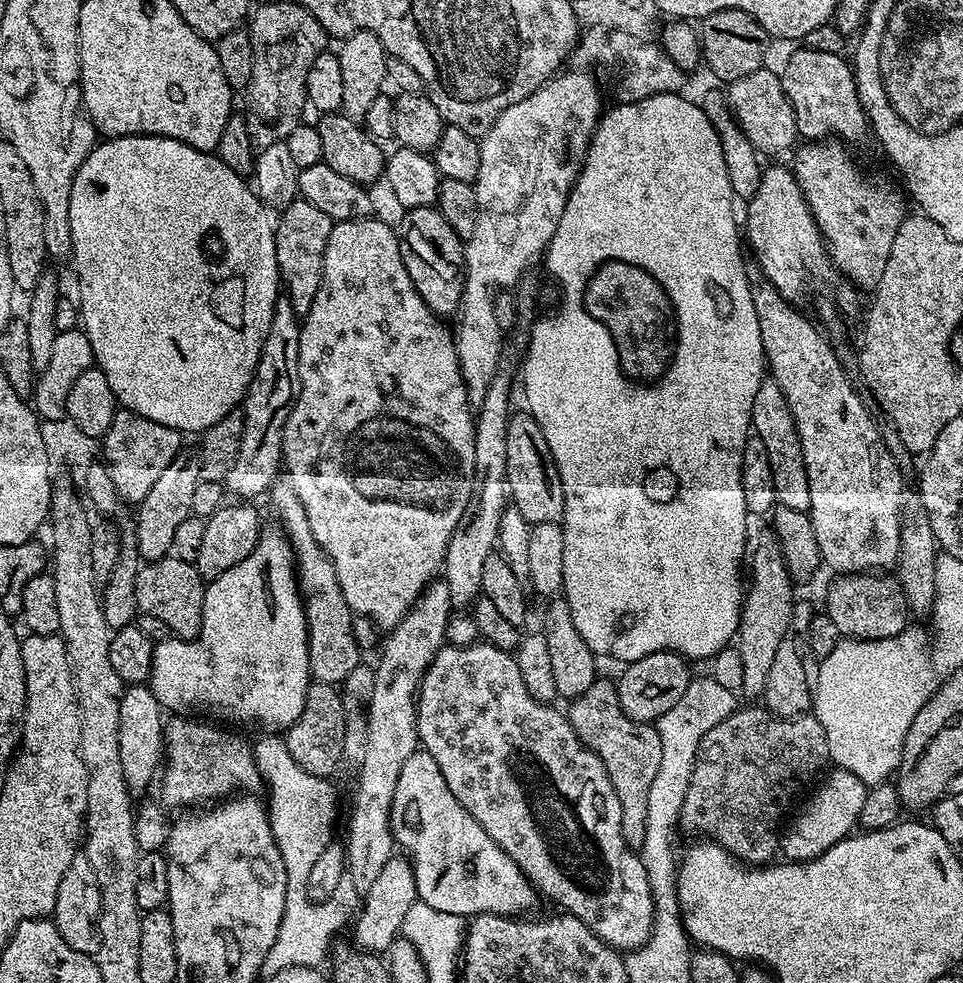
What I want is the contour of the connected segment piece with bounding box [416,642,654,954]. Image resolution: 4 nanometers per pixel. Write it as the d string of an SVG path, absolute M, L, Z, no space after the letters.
M477 642L477 643L475 643L475 644L470 644L470 645L466 645L466 646L464 646L464 647L453 647L453 646L445 646L445 647L443 647L443 648L441 648L441 650L440 650L440 653L438 653L438 655L437 655L437 656L436 656L436 657L435 657L435 658L434 658L434 662L433 662L433 663L432 663L432 665L430 665L430 667L429 667L429 668L428 668L428 669L427 669L427 670L426 670L426 674L425 674L425 675L424 675L424 677L423 677L423 678L422 678L422 682L421 682L421 683L420 683L420 695L419 695L419 696L417 696L417 697L416 697L416 729L417 729L417 730L418 730L418 734L419 734L419 735L420 735L420 744L421 744L421 745L422 745L422 748L423 748L423 751L425 751L425 752L428 752L428 753L429 753L429 754L430 754L430 758L434 758L434 762L438 762L438 770L442 770L442 778L446 778L446 786L447 786L447 787L448 787L448 789L449 789L449 790L450 790L450 794L454 794L454 798L455 798L455 799L456 799L456 800L457 800L457 801L458 801L458 803L459 803L459 804L461 804L461 806L463 806L463 808L464 808L464 809L466 809L466 811L468 811L468 812L469 812L469 814L471 814L471 816L472 816L472 817L473 817L473 818L474 818L474 819L475 819L475 820L476 820L476 821L477 821L477 822L478 822L478 826L482 826L482 830L486 830L486 834L490 834L490 838L494 838L494 842L495 842L495 843L496 843L496 845L498 845L498 846L499 846L499 848L501 848L501 850L503 850L503 852L504 852L504 853L505 853L505 854L506 854L506 855L507 855L507 856L509 856L509 857L510 857L510 858L514 858L514 862L515 862L515 863L516 863L516 864L517 864L517 866L519 866L519 867L520 867L520 869L521 869L521 870L522 870L522 871L524 871L524 873L525 873L525 874L526 874L526 878L527 878L527 879L528 879L528 881L529 881L529 882L530 882L530 883L532 883L532 886L533 886L533 888L535 888L535 889L536 889L536 891L537 891L537 893L539 893L539 895L540 895L540 896L541 896L541 897L544 897L544 896L549 896L549 898L550 898L550 899L552 899L552 900L553 900L553 902L554 902L554 903L556 903L556 904L557 904L557 906L558 906L558 907L560 907L560 908L557 908L557 909L560 909L560 910L563 910L563 911L564 911L564 912L565 912L565 913L567 913L567 915L569 915L569 916L573 916L573 917L574 917L574 918L578 918L578 919L579 919L579 920L581 920L581 921L582 921L582 923L583 923L583 924L584 924L584 925L586 925L586 927L588 927L588 928L589 928L589 929L590 929L590 930L591 930L591 932L592 932L592 933L594 933L594 935L595 935L595 936L596 936L596 937L597 937L597 938L599 938L599 939L600 939L600 940L601 940L601 941L602 941L602 942L603 942L603 944L609 944L609 946L610 946L610 947L612 947L612 948L615 948L615 949L617 949L617 950L619 950L619 951L620 951L620 952L621 952L621 953L624 953L624 954L627 954L627 953L629 953L629 952L632 952L632 951L633 951L633 950L634 950L634 949L635 949L635 948L640 948L640 947L642 947L642 946L643 946L643 945L644 945L644 943L646 943L646 942L647 942L647 940L648 940L648 939L649 939L649 938L650 938L650 934L651 934L651 933L652 933L652 923L653 923L653 922L654 922L654 902L653 902L653 901L652 901L652 891L651 891L651 890L650 890L650 882L649 882L649 881L648 881L648 879L647 879L647 878L646 878L646 866L645 866L645 865L644 865L644 863L643 863L643 862L641 862L641 860L640 860L640 857L639 857L639 855L637 855L637 853L636 853L636 852L635 852L635 851L634 851L634 850L633 850L633 849L632 849L632 848L631 848L631 846L630 846L630 845L628 845L628 843L627 843L627 842L626 842L626 838L625 838L625 837L624 837L624 835L623 835L623 834L622 834L622 802L618 802L618 794L614 794L614 786L613 786L613 785L612 785L612 783L611 783L611 782L610 782L610 774L606 774L606 766L604 766L604 765L603 765L603 764L602 764L602 762L601 762L601 761L600 761L600 759L599 759L599 758L598 758L598 754L594 754L594 753L593 753L593 752L591 752L591 750L589 750L589 749L588 749L588 748L587 748L587 746L586 746L586 745L584 745L584 743L583 743L583 742L581 742L581 740L580 740L580 739L579 739L579 738L578 738L578 734L577 734L577 733L576 733L576 731L575 731L575 730L574 730L574 729L572 729L572 724L571 724L571 723L570 723L570 722L569 722L569 721L568 721L568 718L567 718L567 715L565 715L565 713L564 713L564 712L563 712L563 711L561 711L561 709L560 709L560 712L559 712L559 710L558 710L558 709L556 709L556 708L552 708L552 707L556 707L556 706L553 706L553 705L552 705L552 704L551 704L551 703L548 703L548 702L545 702L545 701L542 701L542 700L535 700L535 699L534 699L534 697L533 697L533 696L532 696L532 695L531 695L531 694L530 694L530 690L526 690L526 682L525 682L525 681L524 681L524 679L522 679L522 670L521 670L521 669L520 669L520 667L519 667L519 666L518 666L518 662L517 662L517 661L516 661L516 658L515 658L515 655L513 655L513 653L511 653L511 652L503 652L503 651L502 651L502 650L498 650L498 649L497 649L497 648L495 648L495 647L494 647L494 645L492 645L492 644L489 644L489 643L487 643L487 642Z

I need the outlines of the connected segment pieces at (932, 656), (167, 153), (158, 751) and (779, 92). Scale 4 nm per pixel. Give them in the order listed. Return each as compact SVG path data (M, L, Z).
M909 626L886 639L842 638L834 650L821 659L812 712L826 732L829 759L836 762L841 771L854 774L868 787L885 783L899 769L905 736L918 710L947 675L940 668L940 630L931 631L930 636L925 632Z
M118 136L105 139L103 142L105 144L97 143L93 147L92 153L82 162L70 190L70 234L72 235L70 260L71 263L76 263L76 280L80 283L79 323L82 325L83 332L90 338L95 367L99 368L102 374L106 376L106 381L110 382L110 390L114 390L117 405L121 409L134 414L142 414L142 418L150 418L150 422L158 422L162 426L176 428L182 434L188 434L188 432L203 433L205 428L209 428L211 424L233 412L237 405L243 401L252 381L254 370L258 366L258 358L262 354L266 334L270 334L270 322L276 312L276 301L282 292L282 281L278 270L278 258L276 257L276 230L273 217L272 220L268 217L271 216L269 209L265 208L261 200L256 197L251 183L245 177L234 174L234 170L230 170L230 166L226 166L226 162L222 162L219 156L212 152L199 152L197 148L186 142L178 142L174 138L166 138L165 136Z
M144 684L125 687L118 710L118 750L122 757L122 778L126 778L128 791L133 794L144 792L157 779L162 768L164 754L164 729L166 712L161 708L152 689Z
M765 66L754 70L754 74L746 74L746 78L731 81L726 88L726 97L733 118L743 134L746 134L746 138L756 147L757 152L765 157L776 156L788 147L791 149L800 136L796 111L794 106L790 106L790 98L786 98L786 90L782 90L781 73L771 72L770 68Z

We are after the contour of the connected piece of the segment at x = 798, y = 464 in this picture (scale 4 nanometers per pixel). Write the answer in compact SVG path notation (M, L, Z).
M771 378L764 379L762 386L758 386L758 394L754 394L751 431L758 438L762 438L766 446L766 455L770 457L770 471L774 473L777 505L790 506L790 510L807 512L810 506L810 478L806 474L802 442L798 438L790 406L776 381Z

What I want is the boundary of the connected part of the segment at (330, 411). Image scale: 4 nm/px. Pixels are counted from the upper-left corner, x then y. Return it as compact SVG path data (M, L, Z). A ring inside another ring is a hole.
M376 219L342 221L332 225L330 238L326 242L318 294L314 294L314 302L300 325L300 391L292 402L286 426L282 430L280 454L287 483L291 484L294 492L298 494L298 502L302 502L310 534L314 534L314 542L322 546L322 550L334 566L334 574L338 574L342 598L346 598L350 610L357 617L372 620L377 629L391 630L398 626L398 622L402 622L402 618L406 618L408 611L416 604L416 599L441 571L450 538L470 502L474 484L476 421L473 405L468 403L468 387L464 384L460 363L456 357L453 329L447 328L444 325L447 323L437 318L430 306L422 302L418 290L414 290L414 282L410 282L410 274L404 265L404 248L397 229L395 232L390 225Z

